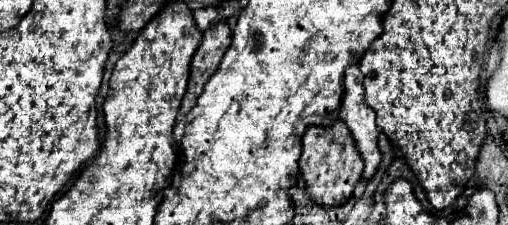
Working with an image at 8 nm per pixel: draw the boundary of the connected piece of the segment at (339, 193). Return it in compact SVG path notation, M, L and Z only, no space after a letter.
M337 118L329 126L309 126L305 130L299 166L305 178L309 198L323 206L335 206L345 202L351 196L355 182L363 174L363 158L359 156L355 138L351 136L347 124L341 118Z

